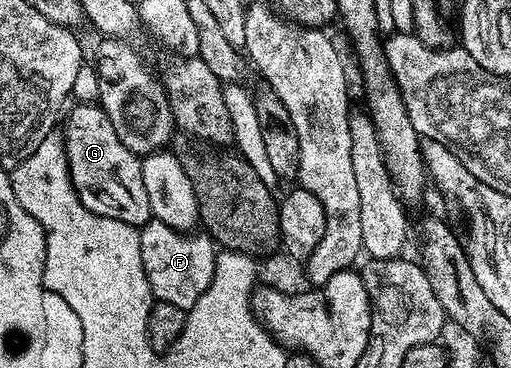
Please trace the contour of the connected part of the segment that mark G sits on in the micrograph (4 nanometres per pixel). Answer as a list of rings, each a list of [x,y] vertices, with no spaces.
[[[75,104],[70,110],[65,118],[67,130],[62,131],[63,147],[67,153],[71,184],[81,204],[85,204],[85,208],[97,216],[109,216],[113,220],[142,228],[146,222],[152,221],[152,217],[149,192],[145,192],[145,180],[141,180],[140,155],[121,144],[121,136],[117,136],[102,106]]]

